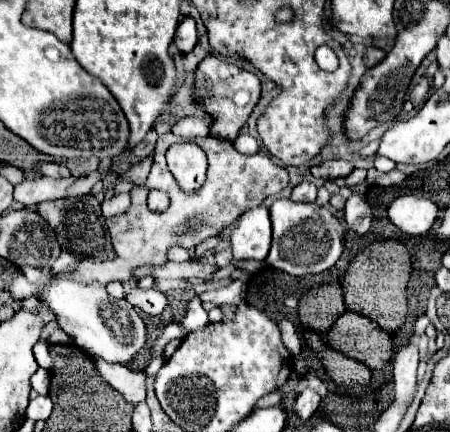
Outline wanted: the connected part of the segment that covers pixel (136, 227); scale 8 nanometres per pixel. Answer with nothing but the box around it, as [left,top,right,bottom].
[66,133,288,285]

